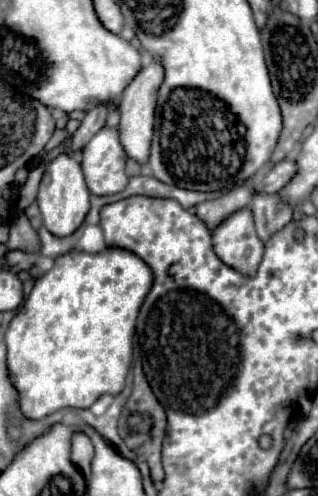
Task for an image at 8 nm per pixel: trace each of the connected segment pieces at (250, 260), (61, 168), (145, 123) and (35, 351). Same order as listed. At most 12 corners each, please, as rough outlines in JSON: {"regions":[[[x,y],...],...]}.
{"regions":[[[249,209],[213,231],[217,257],[255,277],[263,243]],[[67,153],[49,163],[37,203],[43,225],[73,235],[89,213],[81,165]],[[149,59],[119,101],[121,145],[149,161],[159,59]],[[71,251],[5,331],[39,421],[119,395],[147,263]]]}

